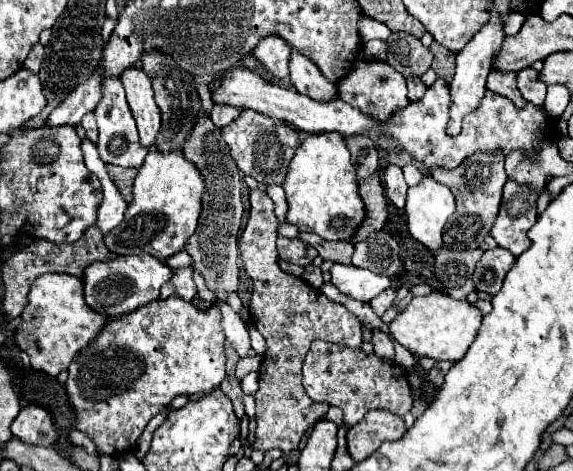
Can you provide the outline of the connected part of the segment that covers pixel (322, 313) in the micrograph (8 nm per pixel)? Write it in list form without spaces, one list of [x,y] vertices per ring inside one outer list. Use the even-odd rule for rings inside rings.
[[[251,191],[251,211],[247,227],[239,239],[239,253],[245,263],[247,275],[253,279],[251,295],[251,319],[253,325],[267,341],[267,351],[259,369],[257,403],[257,441],[255,449],[267,451],[279,447],[281,451],[293,451],[309,425],[325,417],[329,405],[311,401],[301,383],[301,365],[315,339],[333,341],[349,349],[361,349],[361,323],[345,305],[327,299],[319,289],[311,287],[305,279],[281,271],[277,255],[277,217],[273,213],[273,201],[267,193]]]

